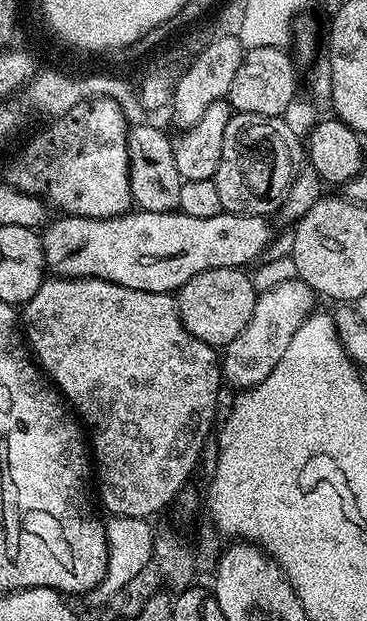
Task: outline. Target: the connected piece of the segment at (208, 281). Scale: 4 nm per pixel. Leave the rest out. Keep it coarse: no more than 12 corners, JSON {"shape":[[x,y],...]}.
{"shape":[[241,267],[196,273],[176,292],[184,329],[224,349],[258,296]]}

